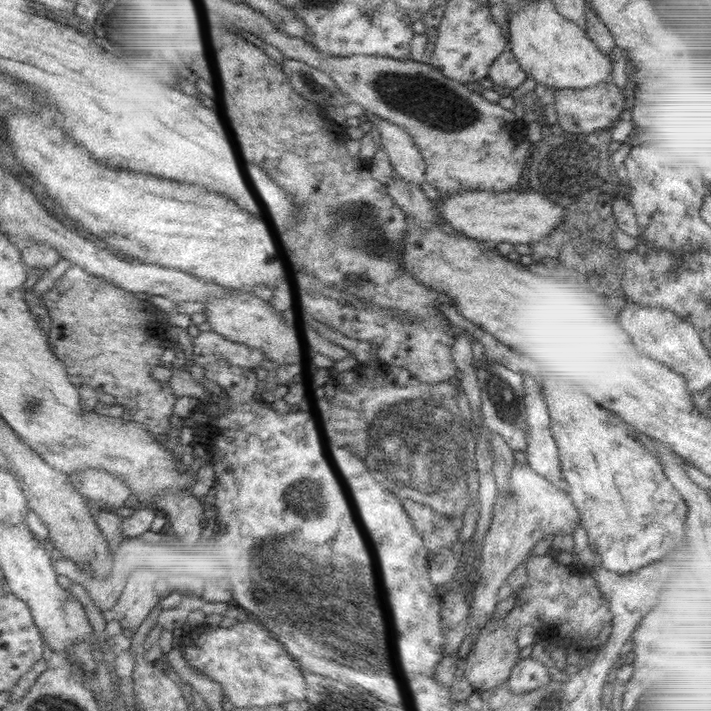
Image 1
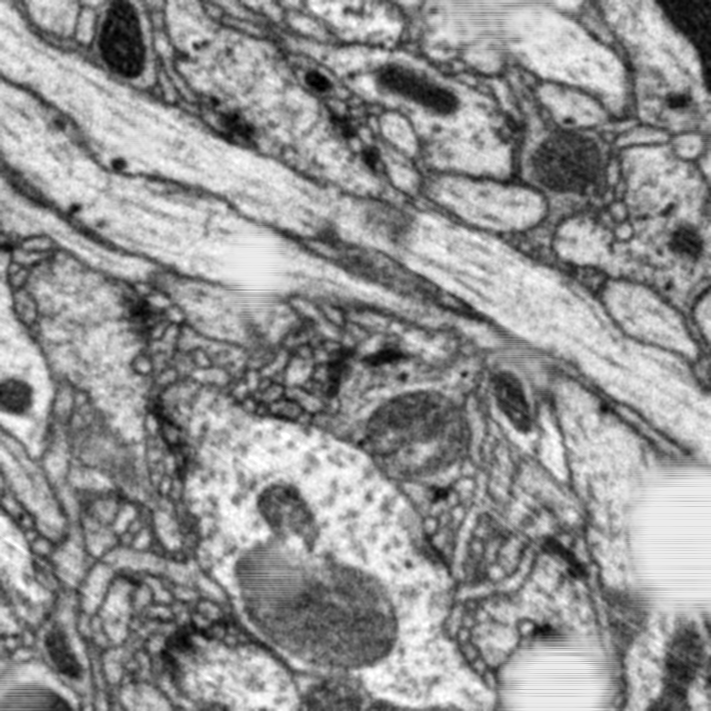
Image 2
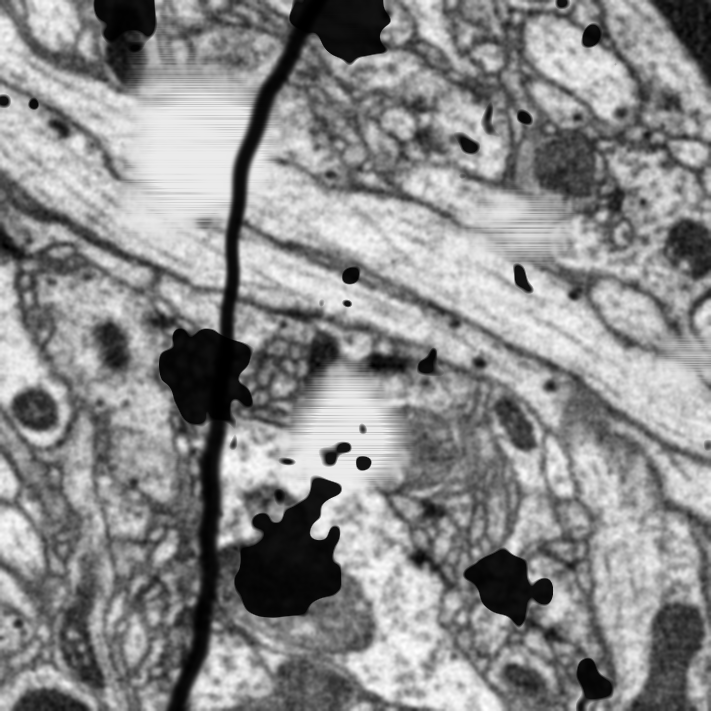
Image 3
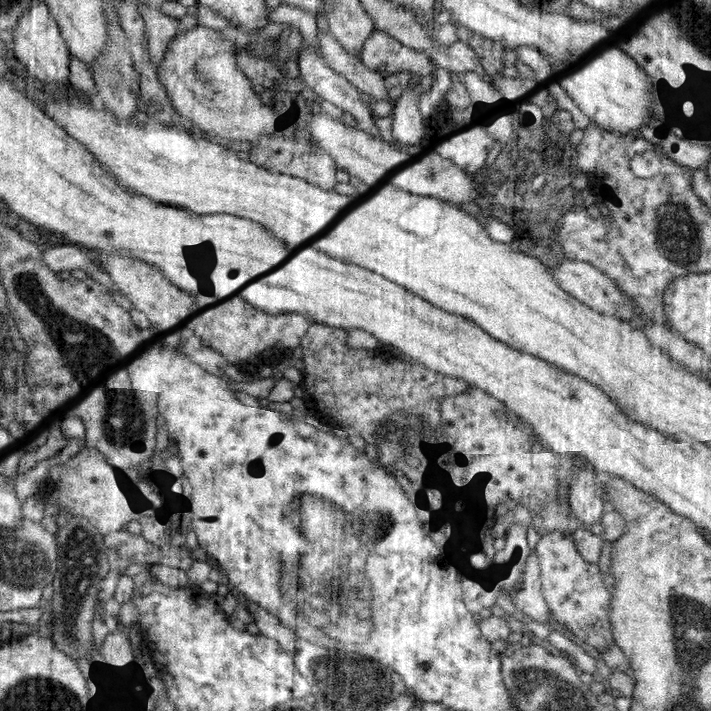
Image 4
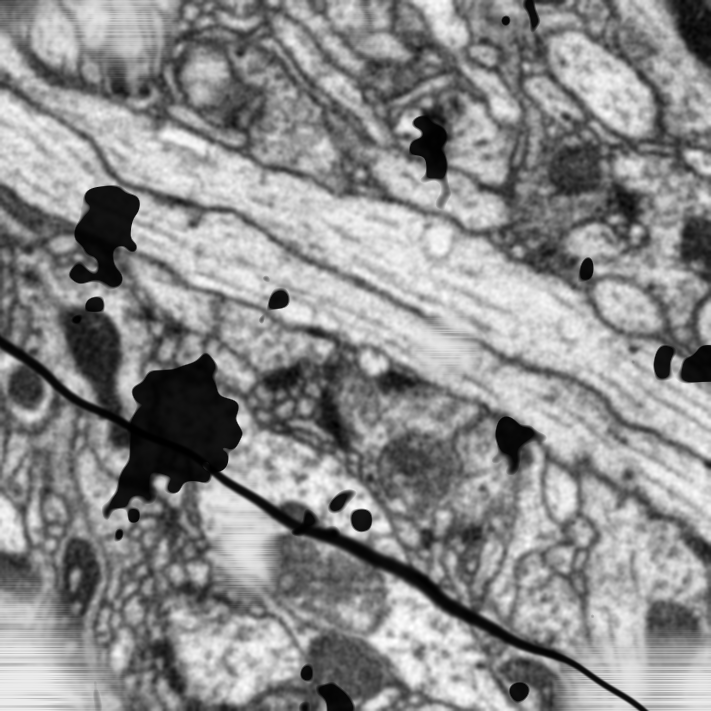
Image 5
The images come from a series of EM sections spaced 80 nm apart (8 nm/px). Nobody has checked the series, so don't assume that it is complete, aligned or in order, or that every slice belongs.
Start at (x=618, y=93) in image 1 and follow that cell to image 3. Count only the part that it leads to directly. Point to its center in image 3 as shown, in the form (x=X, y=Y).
(x=568, y=114)

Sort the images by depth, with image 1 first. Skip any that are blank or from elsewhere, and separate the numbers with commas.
1, 2, 3, 5, 4

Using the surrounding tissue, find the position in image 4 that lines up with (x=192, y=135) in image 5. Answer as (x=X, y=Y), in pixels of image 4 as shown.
(x=184, y=136)

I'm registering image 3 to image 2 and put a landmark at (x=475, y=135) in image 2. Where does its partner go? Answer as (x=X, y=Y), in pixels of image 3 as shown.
(x=480, y=137)

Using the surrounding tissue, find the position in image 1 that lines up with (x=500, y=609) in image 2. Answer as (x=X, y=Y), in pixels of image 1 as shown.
(x=502, y=631)

